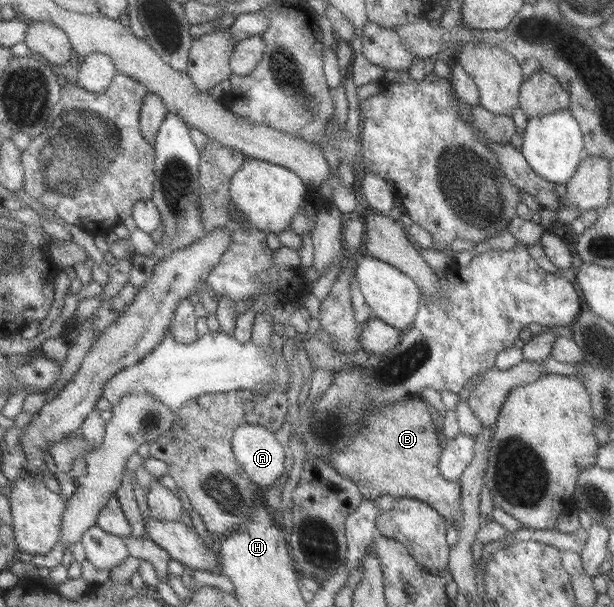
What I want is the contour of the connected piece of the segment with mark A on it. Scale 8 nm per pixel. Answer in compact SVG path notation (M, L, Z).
M243 425L236 430L232 443L239 465L262 489L273 486L273 482L286 474L284 451L275 439L274 430L261 425Z

